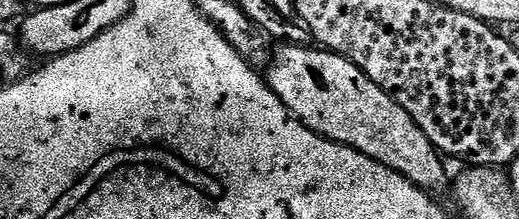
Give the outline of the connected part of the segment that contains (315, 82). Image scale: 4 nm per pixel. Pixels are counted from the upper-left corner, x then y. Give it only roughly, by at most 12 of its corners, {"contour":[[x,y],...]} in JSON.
{"contour":[[284,47],[268,86],[294,118],[423,191],[448,183],[414,117],[332,51]]}

